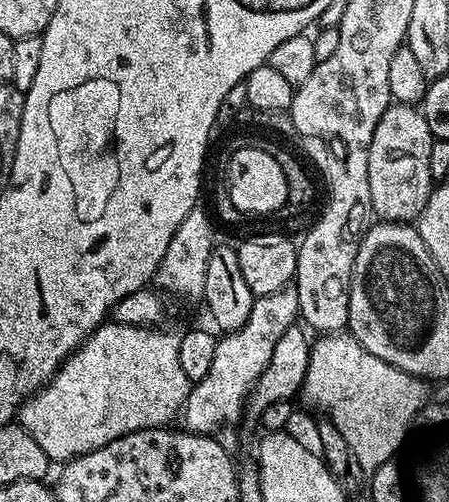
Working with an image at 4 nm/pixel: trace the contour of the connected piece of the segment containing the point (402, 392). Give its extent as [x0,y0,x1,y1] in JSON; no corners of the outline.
[301,331,429,475]

